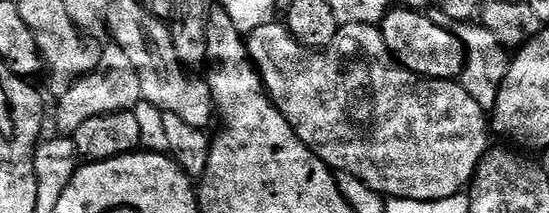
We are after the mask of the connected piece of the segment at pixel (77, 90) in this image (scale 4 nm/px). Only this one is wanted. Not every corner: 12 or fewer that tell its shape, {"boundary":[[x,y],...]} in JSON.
{"boundary":[[108,45],[90,75],[63,92],[61,132],[141,102],[130,57]]}

